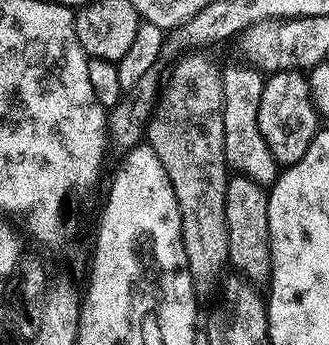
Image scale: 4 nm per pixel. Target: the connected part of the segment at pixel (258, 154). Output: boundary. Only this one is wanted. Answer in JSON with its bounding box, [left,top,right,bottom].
[221,65,280,184]

